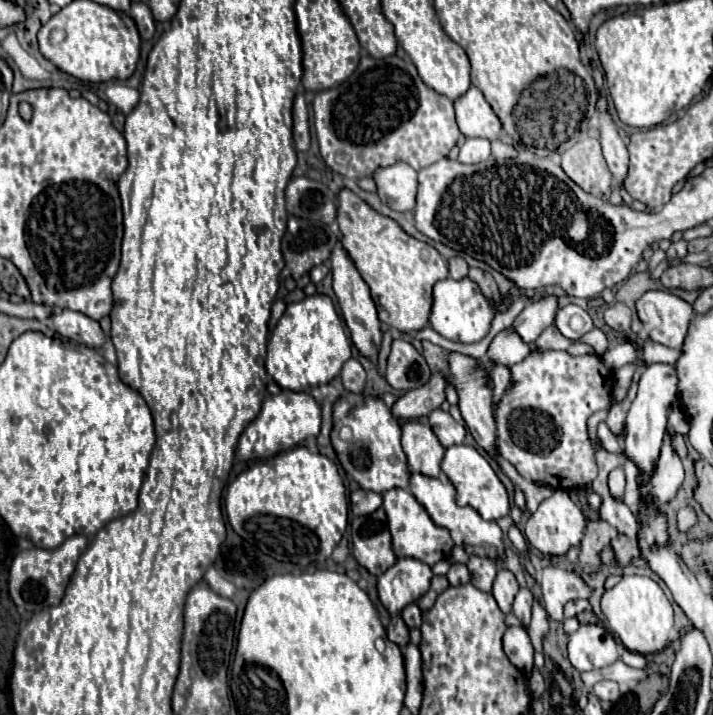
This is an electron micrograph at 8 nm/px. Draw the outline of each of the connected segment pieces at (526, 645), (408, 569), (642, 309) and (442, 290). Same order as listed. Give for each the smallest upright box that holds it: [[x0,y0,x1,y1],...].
[[503,627,533,675],[379,557,433,615],[637,291,693,349],[429,277,513,343]]

